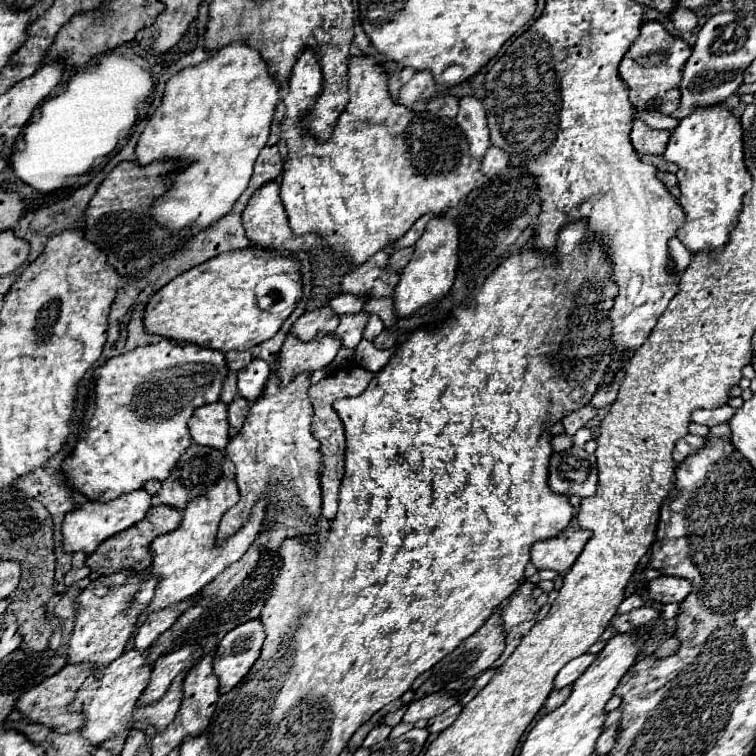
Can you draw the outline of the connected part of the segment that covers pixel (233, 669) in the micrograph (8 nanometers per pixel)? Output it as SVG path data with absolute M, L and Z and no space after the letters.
M249 620L225 634L217 646L215 674L219 676L221 694L229 692L241 682L241 678L251 670L261 654L263 628L259 620Z

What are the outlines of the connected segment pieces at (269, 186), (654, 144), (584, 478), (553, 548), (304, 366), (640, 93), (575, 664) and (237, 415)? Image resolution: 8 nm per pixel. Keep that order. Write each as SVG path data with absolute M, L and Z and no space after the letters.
M267 182L263 184L259 190L253 192L253 196L249 198L245 210L243 210L243 226L247 232L247 238L257 244L257 246L269 246L275 250L289 250L289 252L297 252L297 250L307 250L313 246L313 242L305 242L305 238L301 236L293 236L287 216L285 216L285 208L281 206L281 198L279 198L279 182Z
M633 118L631 124L631 142L637 150L639 156L643 154L663 154L667 140L669 140L669 130L653 130L639 118Z
M585 450L555 452L549 462L549 488L563 496L595 496L597 464Z
M565 530L555 538L535 542L531 546L531 562L537 570L555 570L565 574L575 564L589 538L589 530Z
M333 334L319 336L313 342L301 342L295 336L287 336L275 370L279 376L279 386L289 384L299 374L311 374L329 366L339 348L341 344Z
M657 20L643 22L637 40L631 44L629 52L623 56L619 66L619 76L629 86L629 100L635 106L635 110L655 110L655 98L657 98L657 110L661 114L673 114L679 106L681 96L679 94L681 70L689 56L691 46L681 38L671 36L661 22Z
M583 654L583 656L579 656L579 658L573 658L571 662L567 662L567 664L559 670L559 674L555 676L553 688L559 690L559 688L563 688L563 686L573 684L573 682L589 668L589 664L591 664L593 660L595 660L593 654Z
M237 396L231 404L229 404L229 416L227 416L227 420L229 420L229 424L233 426L233 428L241 428L243 424L245 424L245 418L247 418L247 412L249 412L249 402L247 400L243 400L241 396Z

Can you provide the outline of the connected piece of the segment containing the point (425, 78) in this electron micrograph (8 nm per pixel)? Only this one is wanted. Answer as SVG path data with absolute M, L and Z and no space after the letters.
M415 72L415 76L401 86L399 96L397 96L397 104L411 108L417 100L429 100L433 98L437 92L437 86L433 82L433 76L429 72Z

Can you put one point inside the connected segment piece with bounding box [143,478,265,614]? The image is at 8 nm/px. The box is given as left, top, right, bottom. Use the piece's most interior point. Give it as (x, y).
(184, 560)

